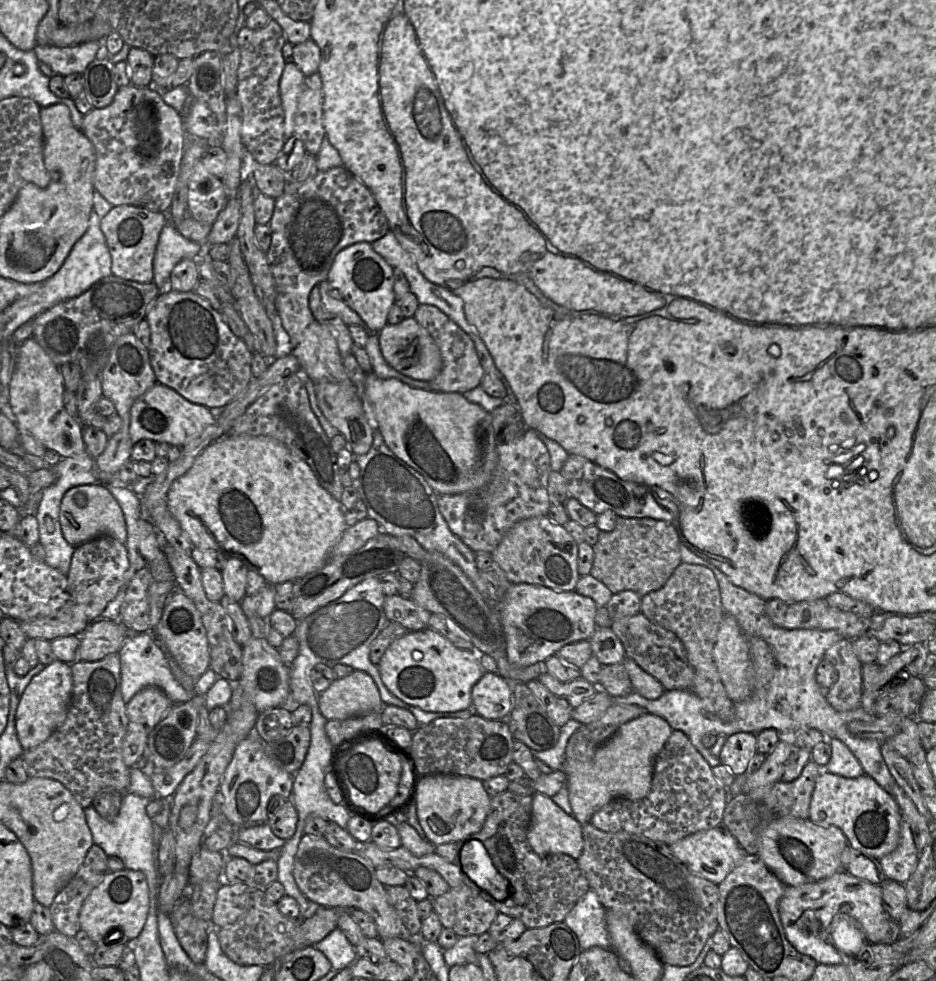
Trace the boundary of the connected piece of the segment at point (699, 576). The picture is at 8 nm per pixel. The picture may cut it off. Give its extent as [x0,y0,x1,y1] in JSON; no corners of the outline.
[640,562,735,721]

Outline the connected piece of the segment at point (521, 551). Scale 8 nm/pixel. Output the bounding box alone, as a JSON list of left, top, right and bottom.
[491,516,580,591]

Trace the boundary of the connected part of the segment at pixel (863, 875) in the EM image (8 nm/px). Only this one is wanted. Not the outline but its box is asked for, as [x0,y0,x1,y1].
[841,845,886,884]

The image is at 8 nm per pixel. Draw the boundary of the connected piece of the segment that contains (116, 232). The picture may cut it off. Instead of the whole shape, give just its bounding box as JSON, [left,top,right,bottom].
[100,204,171,282]

